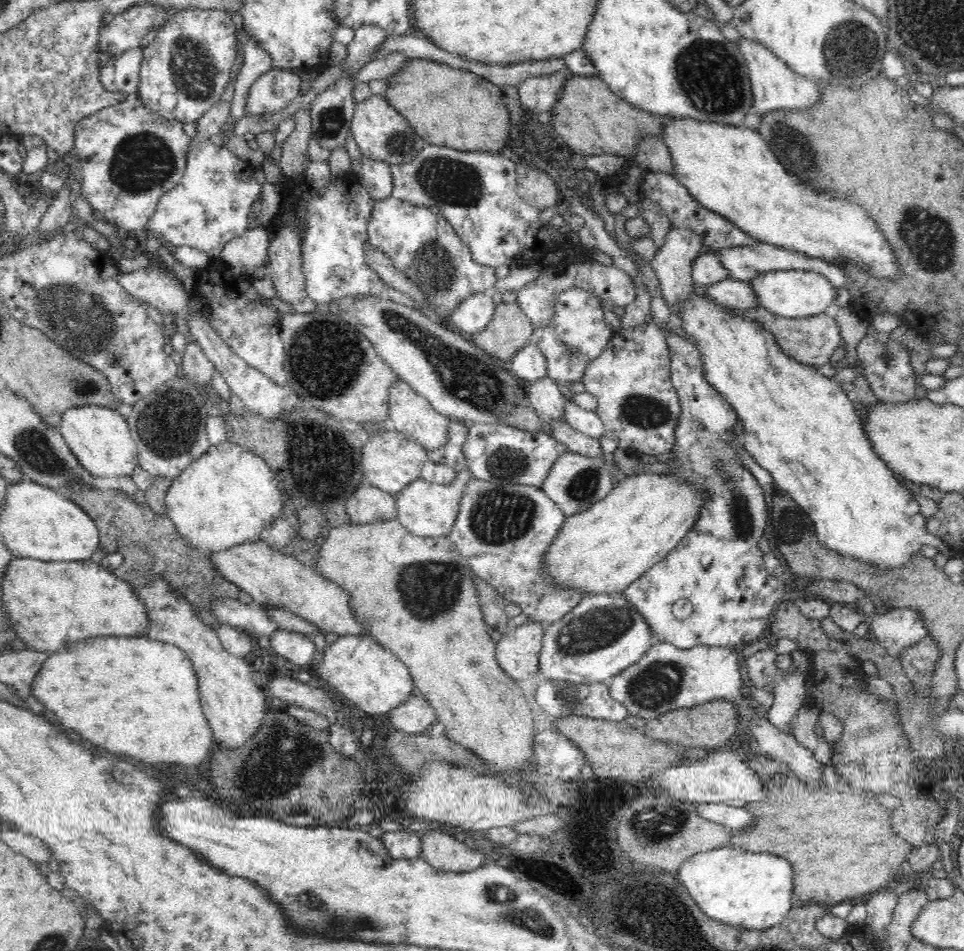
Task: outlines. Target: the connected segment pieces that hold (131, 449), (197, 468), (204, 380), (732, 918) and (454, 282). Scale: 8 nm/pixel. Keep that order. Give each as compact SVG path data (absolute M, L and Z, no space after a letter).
M84 404L84 406L74 406L64 412L61 422L58 425L62 436L66 438L68 446L80 463L102 481L110 480L112 483L121 476L130 476L131 472L138 465L137 444L130 432L126 415L115 408L97 406L97 404Z
M224 441L191 462L173 478L165 496L166 514L178 532L202 551L221 551L246 541L258 541L262 529L281 514L278 479L260 456Z
M188 337L188 343L182 353L182 368L186 377L202 387L210 387L214 372L214 365L207 360L207 356L202 349L195 343L191 337Z
M724 846L687 858L675 875L706 915L730 926L766 930L782 923L792 909L792 862L766 851Z
M392 195L379 200L372 210L368 236L370 245L386 253L436 303L436 313L444 318L444 324L449 325L450 314L461 300L475 292L490 292L497 281L494 269L474 262L454 227L428 207Z

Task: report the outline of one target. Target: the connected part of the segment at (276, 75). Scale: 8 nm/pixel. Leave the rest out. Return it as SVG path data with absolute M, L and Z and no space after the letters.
M272 67L250 88L246 114L269 115L274 111L282 110L300 95L302 83L300 74L289 69Z

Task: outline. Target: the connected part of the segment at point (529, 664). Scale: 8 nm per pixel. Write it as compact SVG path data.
M534 621L508 629L496 644L500 667L514 680L536 674L540 670L544 634L544 625Z

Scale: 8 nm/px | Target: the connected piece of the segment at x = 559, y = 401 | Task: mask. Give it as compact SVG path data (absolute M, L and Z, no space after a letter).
M548 375L525 385L525 400L544 422L564 419L567 400L564 399L560 386Z

